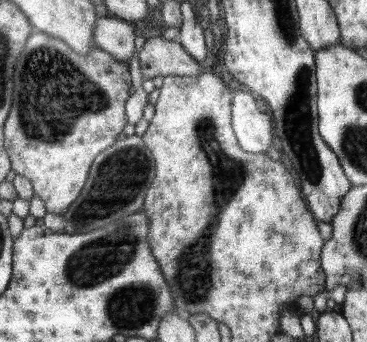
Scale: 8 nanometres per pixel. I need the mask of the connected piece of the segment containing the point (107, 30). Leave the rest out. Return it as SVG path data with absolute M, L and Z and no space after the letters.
M98 16L93 29L95 45L129 66L129 60L136 51L134 24L113 16Z

